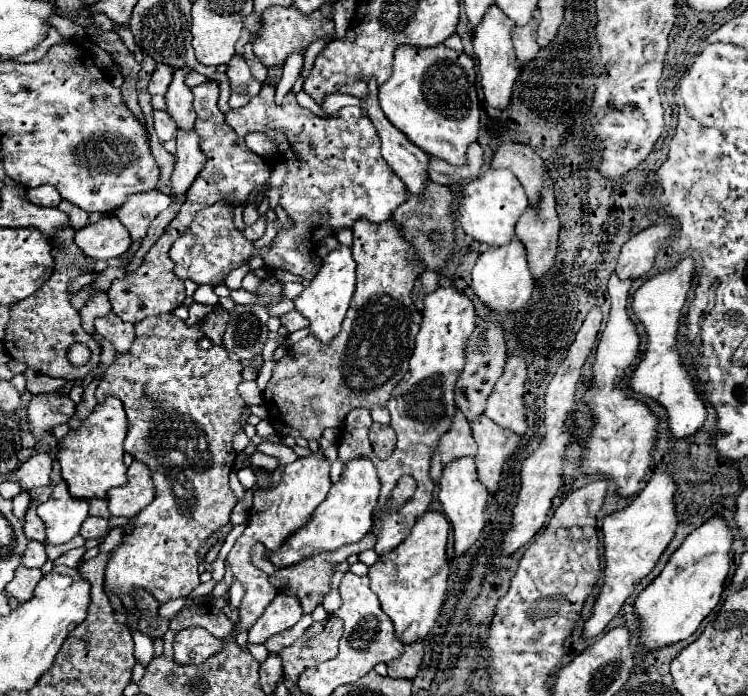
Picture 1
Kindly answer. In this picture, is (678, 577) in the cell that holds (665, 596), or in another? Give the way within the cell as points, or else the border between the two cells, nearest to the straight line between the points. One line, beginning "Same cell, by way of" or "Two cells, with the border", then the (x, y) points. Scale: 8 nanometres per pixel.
Same cell, by way of (676, 589)

